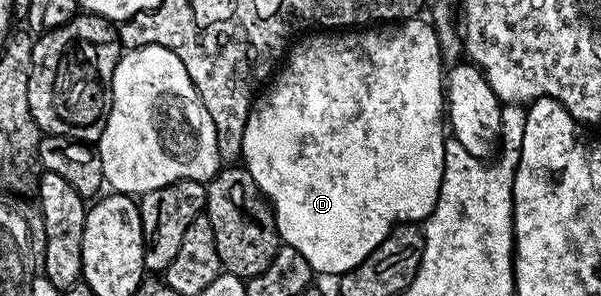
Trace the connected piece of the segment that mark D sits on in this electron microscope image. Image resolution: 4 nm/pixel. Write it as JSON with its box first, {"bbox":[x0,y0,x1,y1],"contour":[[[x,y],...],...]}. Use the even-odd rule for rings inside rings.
{"bbox":[242,16,446,276],"contour":[[[420,16],[406,18],[379,28],[344,28],[339,32],[309,33],[291,43],[278,73],[271,79],[267,89],[252,103],[252,113],[246,120],[245,135],[242,136],[242,165],[250,172],[250,176],[254,176],[254,184],[258,184],[270,203],[272,213],[276,216],[276,231],[280,234],[281,243],[302,252],[302,256],[306,256],[310,268],[317,275],[339,276],[352,270],[362,264],[362,260],[366,260],[366,256],[370,256],[370,252],[374,252],[374,248],[378,248],[382,240],[386,240],[388,233],[397,224],[423,223],[436,206],[444,171],[446,66],[441,59],[435,25],[428,20],[423,22],[422,19]]]}

